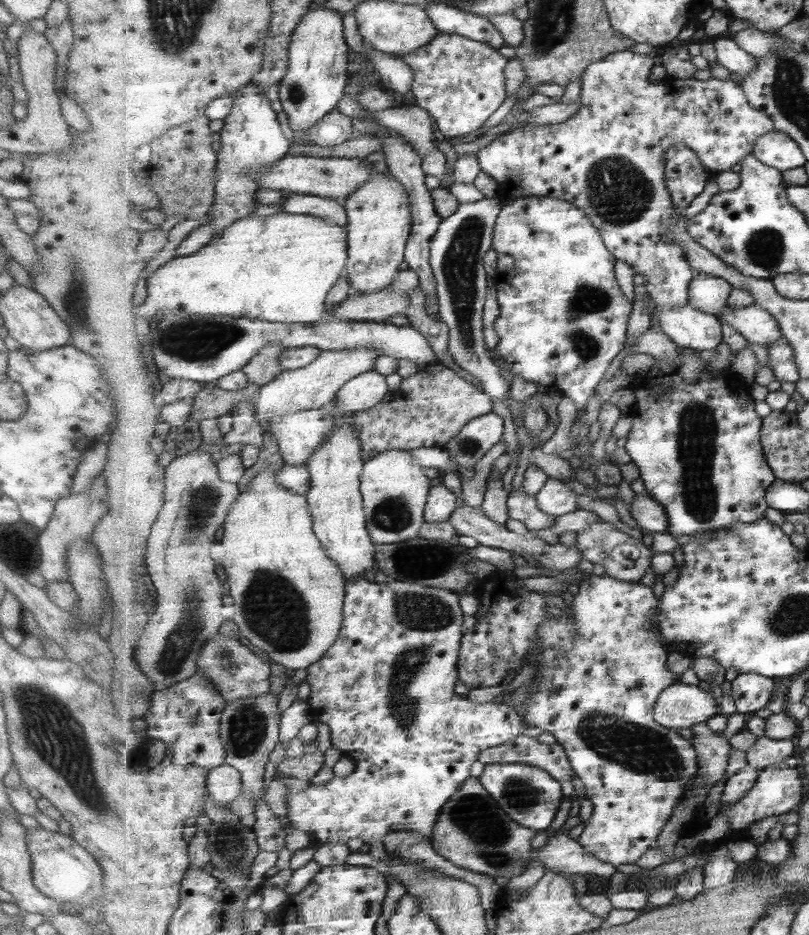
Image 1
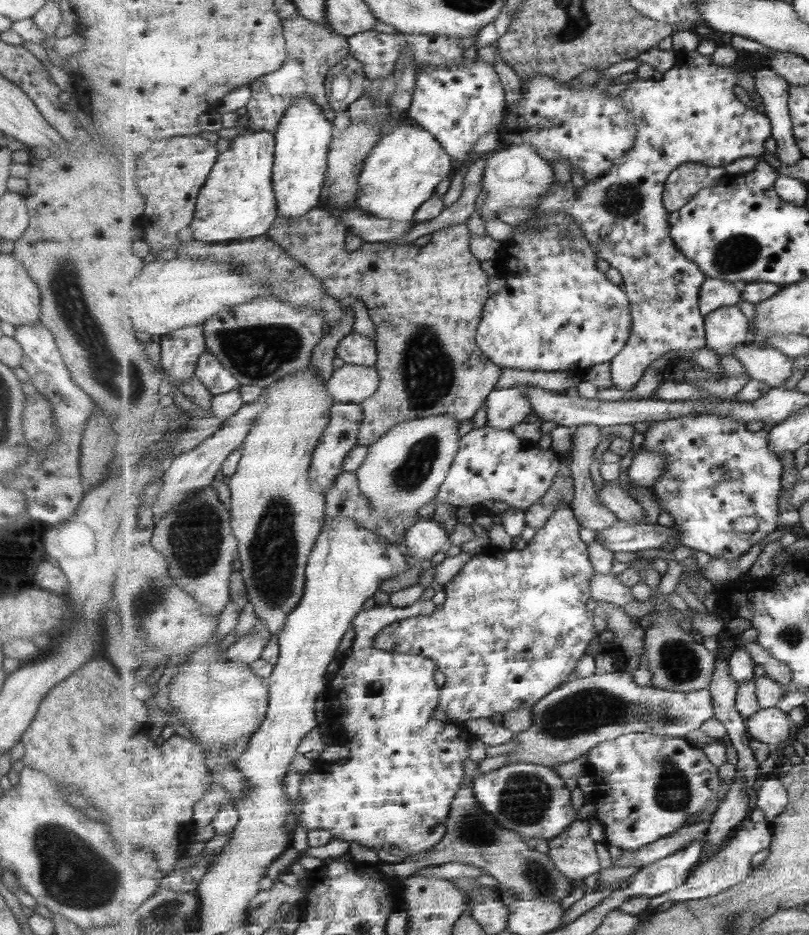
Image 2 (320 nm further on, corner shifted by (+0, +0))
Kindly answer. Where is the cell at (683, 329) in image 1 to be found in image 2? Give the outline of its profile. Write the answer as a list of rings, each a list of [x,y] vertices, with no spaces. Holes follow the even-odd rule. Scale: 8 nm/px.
[[[741,344],[735,347],[733,355],[743,362],[751,379],[761,381],[772,389],[783,387],[793,376],[791,357],[773,347],[755,347]]]

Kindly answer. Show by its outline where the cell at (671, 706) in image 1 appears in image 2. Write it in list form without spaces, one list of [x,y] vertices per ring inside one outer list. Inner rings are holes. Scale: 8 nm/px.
[[[625,670],[599,675],[597,672],[585,678],[564,682],[557,690],[543,697],[532,707],[533,724],[523,732],[516,733],[514,740],[518,747],[509,753],[510,760],[517,763],[530,762],[541,766],[555,766],[573,762],[579,757],[590,753],[592,748],[602,742],[615,740],[623,734],[635,732],[651,732],[671,738],[685,738],[689,732],[701,729],[708,720],[716,716],[711,691],[698,690],[697,692],[675,692],[663,690],[651,685],[643,685],[634,681],[634,676]]]

